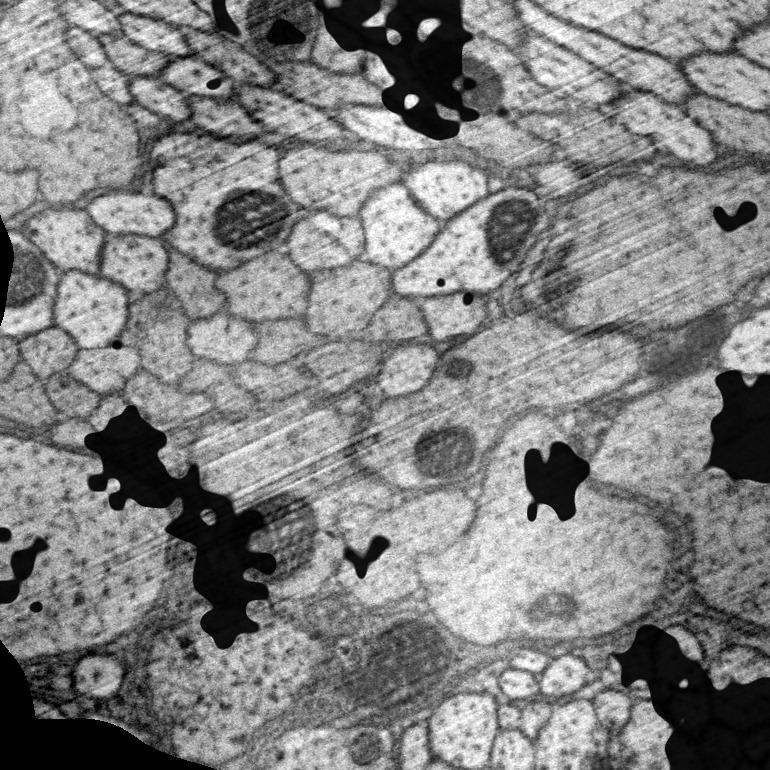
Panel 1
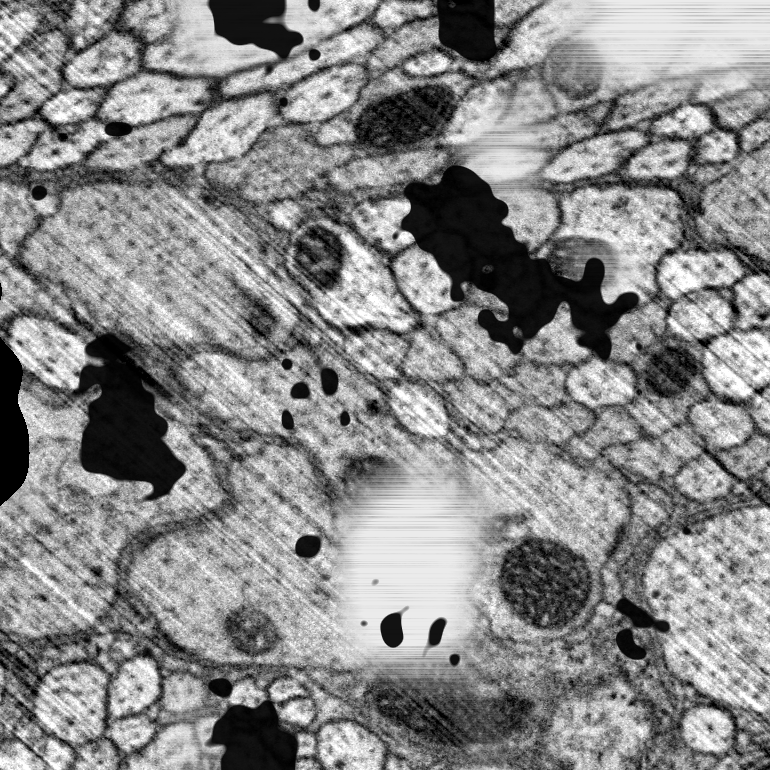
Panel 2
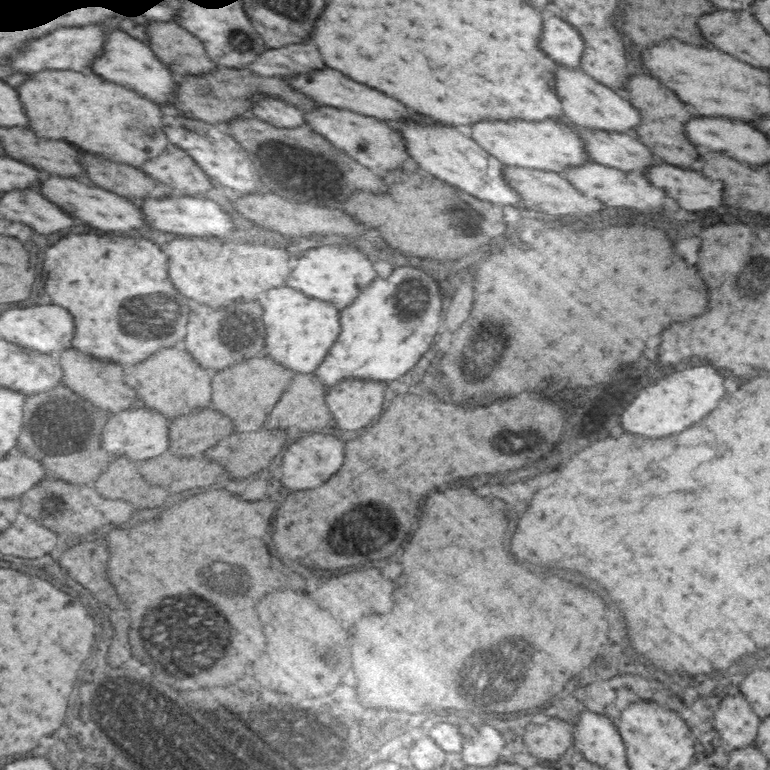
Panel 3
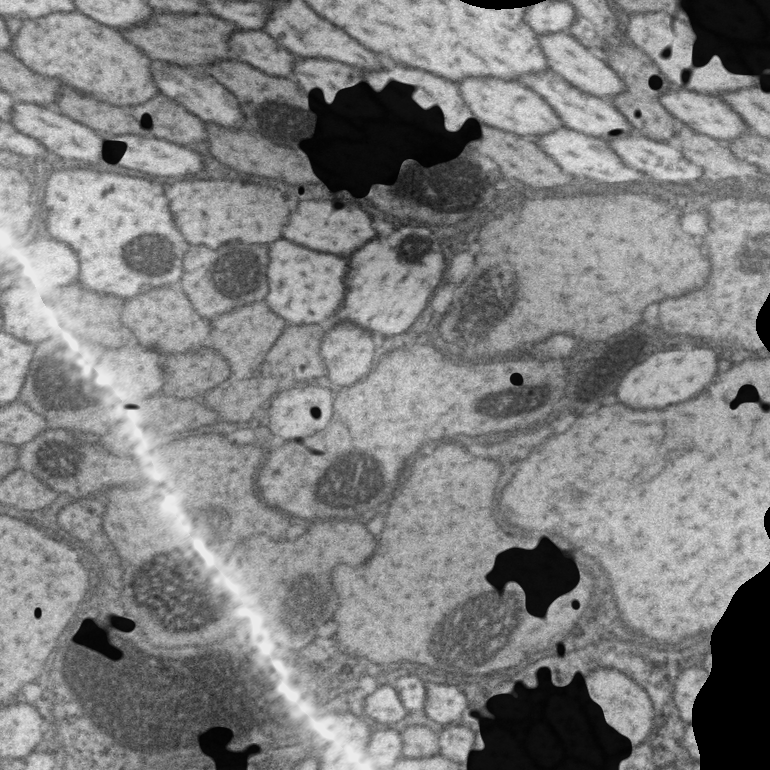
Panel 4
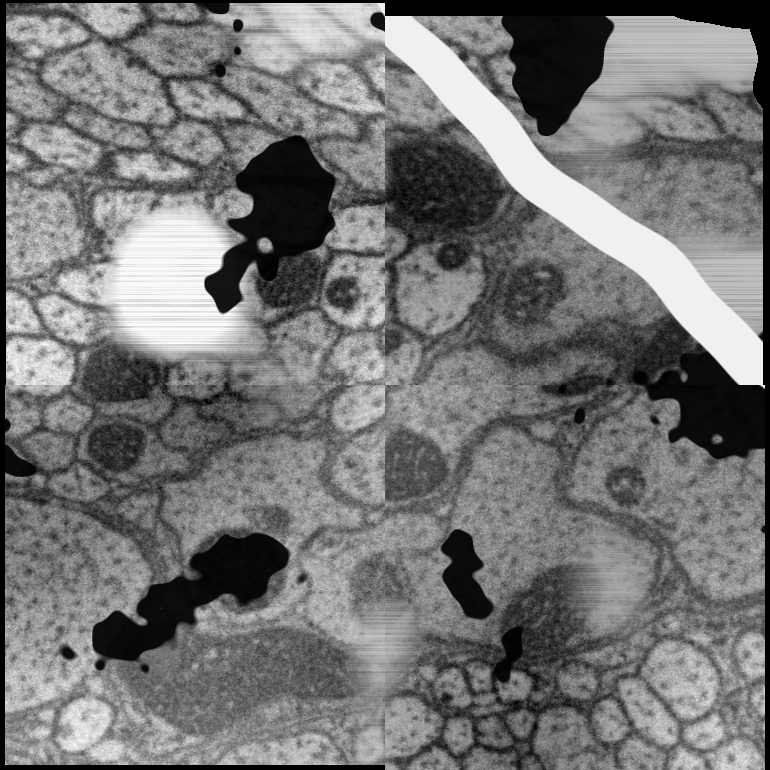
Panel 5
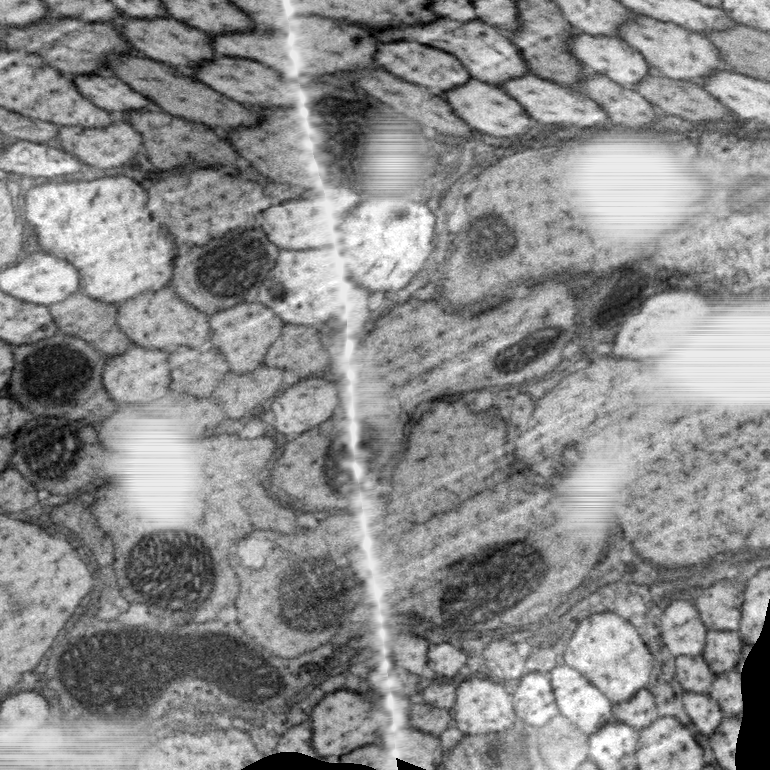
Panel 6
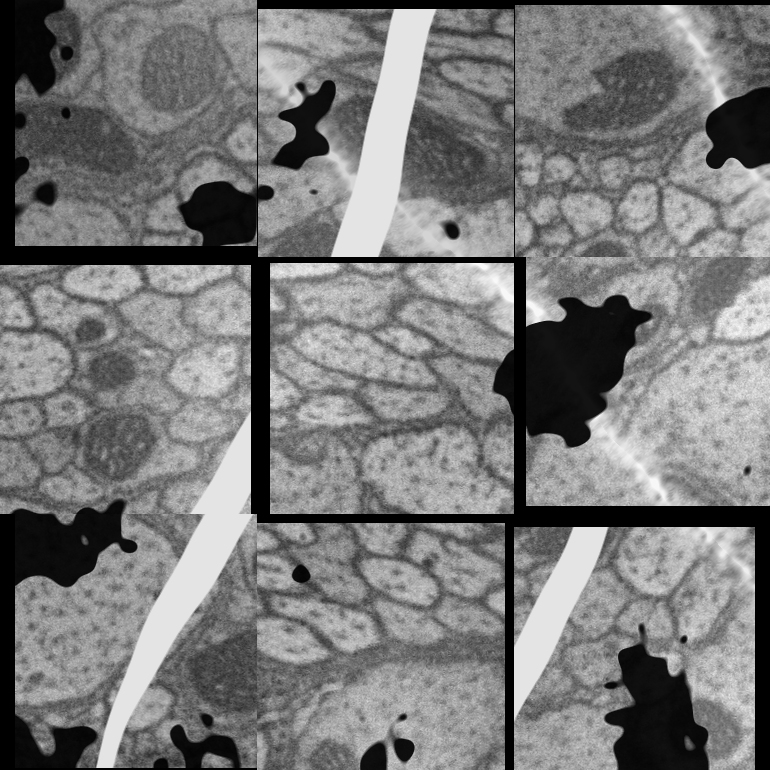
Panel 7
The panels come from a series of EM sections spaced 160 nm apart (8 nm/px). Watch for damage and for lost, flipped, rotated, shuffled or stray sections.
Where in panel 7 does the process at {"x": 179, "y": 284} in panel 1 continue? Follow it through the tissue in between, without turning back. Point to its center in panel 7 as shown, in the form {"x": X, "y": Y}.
{"x": 157, "y": 318}

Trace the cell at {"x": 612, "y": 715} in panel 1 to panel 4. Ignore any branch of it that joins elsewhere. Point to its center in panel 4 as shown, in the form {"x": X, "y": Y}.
{"x": 456, "y": 742}

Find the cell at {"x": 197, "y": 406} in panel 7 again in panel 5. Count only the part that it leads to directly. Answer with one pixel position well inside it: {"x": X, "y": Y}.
{"x": 184, "y": 430}

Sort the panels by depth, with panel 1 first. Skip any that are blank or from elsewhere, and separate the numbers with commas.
1, 2, 3, 4, 5, 6, 7

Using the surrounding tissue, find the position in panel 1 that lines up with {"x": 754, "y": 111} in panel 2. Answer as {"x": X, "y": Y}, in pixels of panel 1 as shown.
{"x": 95, "y": 52}

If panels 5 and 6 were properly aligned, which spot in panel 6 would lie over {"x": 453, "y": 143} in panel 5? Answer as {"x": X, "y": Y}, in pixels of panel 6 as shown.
{"x": 398, "y": 104}

